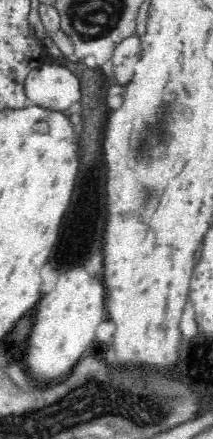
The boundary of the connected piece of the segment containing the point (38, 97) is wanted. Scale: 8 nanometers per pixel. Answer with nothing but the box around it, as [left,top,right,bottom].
[23,62,82,111]

